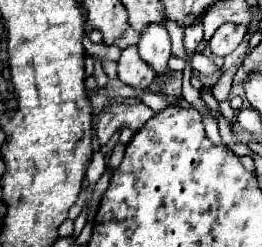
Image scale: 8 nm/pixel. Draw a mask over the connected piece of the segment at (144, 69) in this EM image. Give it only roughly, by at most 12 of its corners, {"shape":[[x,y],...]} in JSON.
{"shape":[[137,47],[123,49],[119,79],[147,89],[155,73],[141,61]]}

